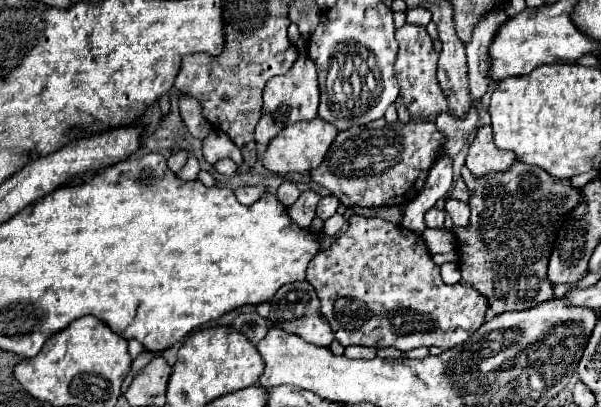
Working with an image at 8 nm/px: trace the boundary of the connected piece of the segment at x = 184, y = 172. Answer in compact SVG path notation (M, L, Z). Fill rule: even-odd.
M189 154L189 160L177 172L177 178L181 178L181 180L197 180L197 174L199 174L199 162L197 162L197 158L193 154Z

